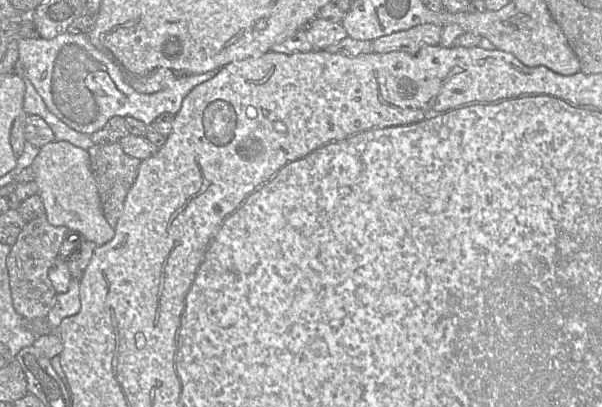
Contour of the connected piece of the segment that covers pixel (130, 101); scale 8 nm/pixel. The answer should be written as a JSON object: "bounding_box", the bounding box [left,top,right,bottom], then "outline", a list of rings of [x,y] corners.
{"bounding_box":[17,32,222,150],"outline":[[[65,32],[53,39],[20,38],[17,44],[17,75],[25,82],[23,111],[40,116],[52,129],[54,141],[68,141],[86,150],[94,145],[89,135],[103,128],[114,116],[133,117],[148,127],[164,113],[175,116],[185,97],[222,69],[181,77],[159,92],[144,94],[126,82],[117,65],[90,42],[88,34]]]}

